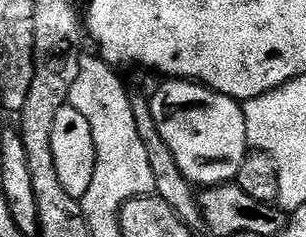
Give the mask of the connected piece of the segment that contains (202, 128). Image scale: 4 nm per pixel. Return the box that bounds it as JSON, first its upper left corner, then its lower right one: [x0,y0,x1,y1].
[164,78,250,186]

